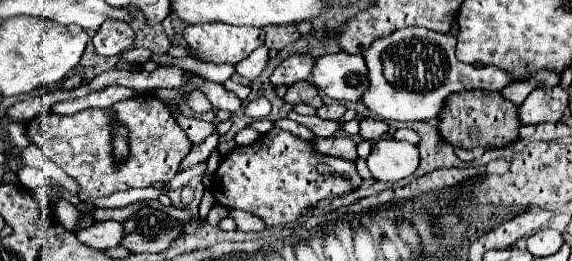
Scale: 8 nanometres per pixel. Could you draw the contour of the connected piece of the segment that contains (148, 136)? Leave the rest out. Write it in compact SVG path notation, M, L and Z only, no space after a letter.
M138 94L132 100L118 102L112 112L130 128L130 156L120 166L112 164L112 124L104 110L82 110L72 116L46 112L26 124L28 138L38 144L44 156L78 180L82 200L110 196L130 188L146 188L154 182L170 182L192 148L186 132L172 120L168 108L154 94Z

